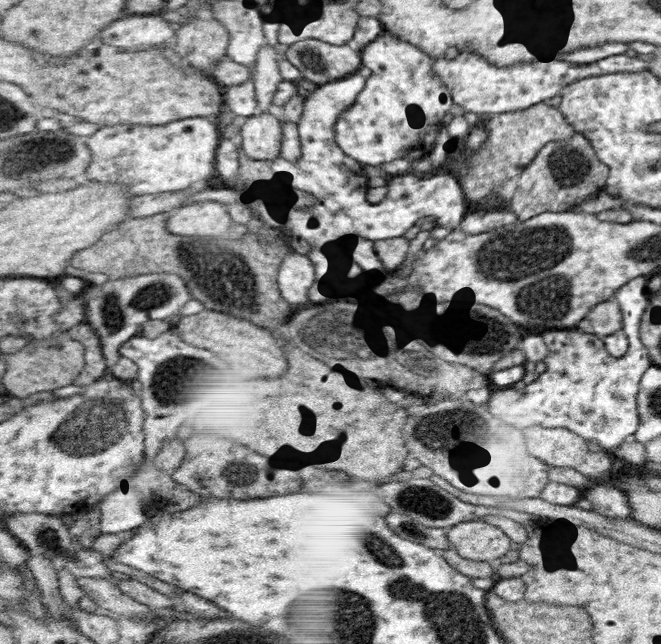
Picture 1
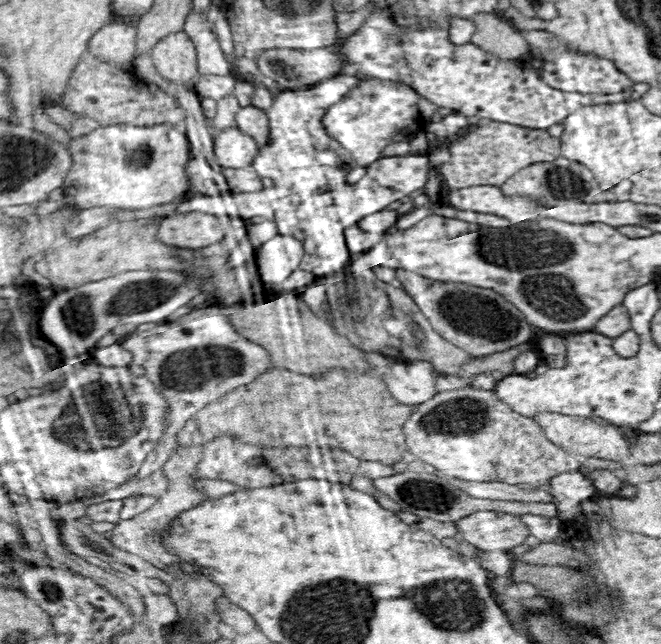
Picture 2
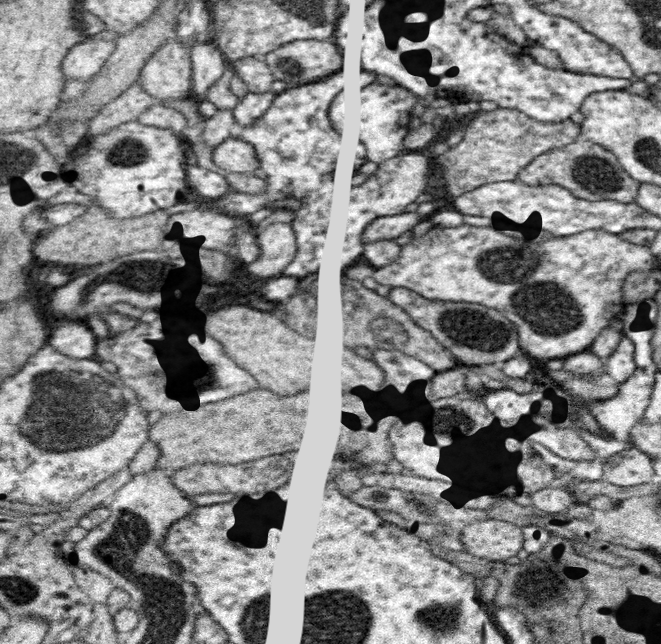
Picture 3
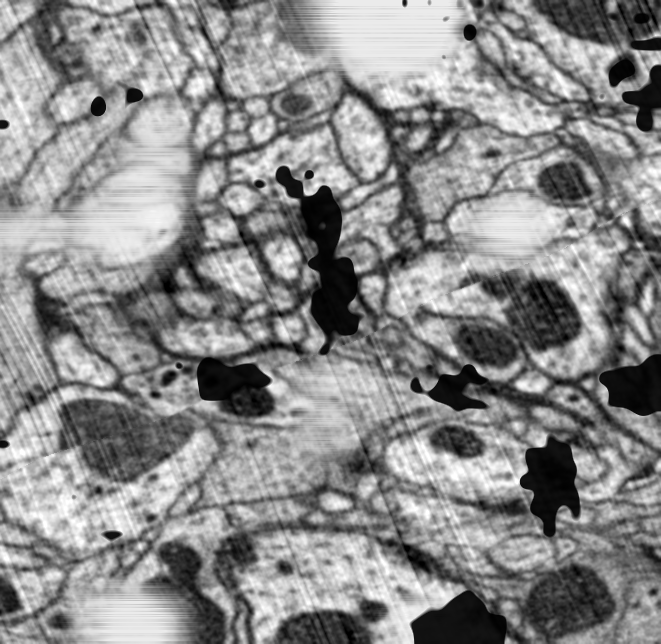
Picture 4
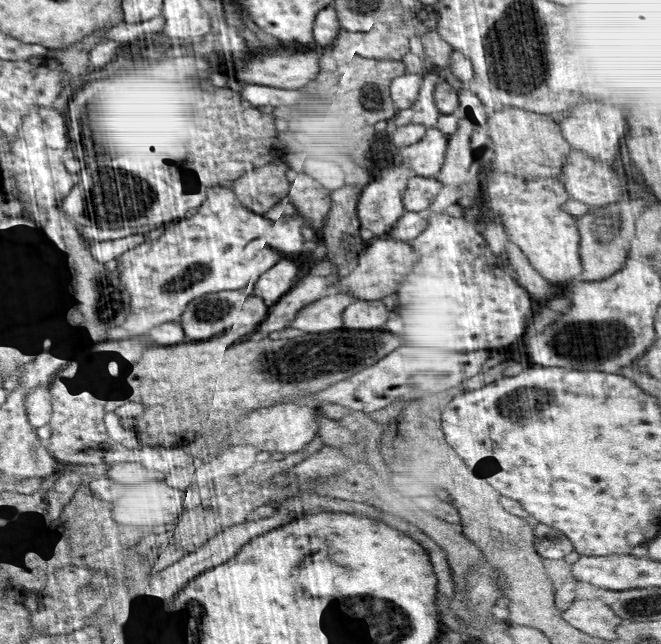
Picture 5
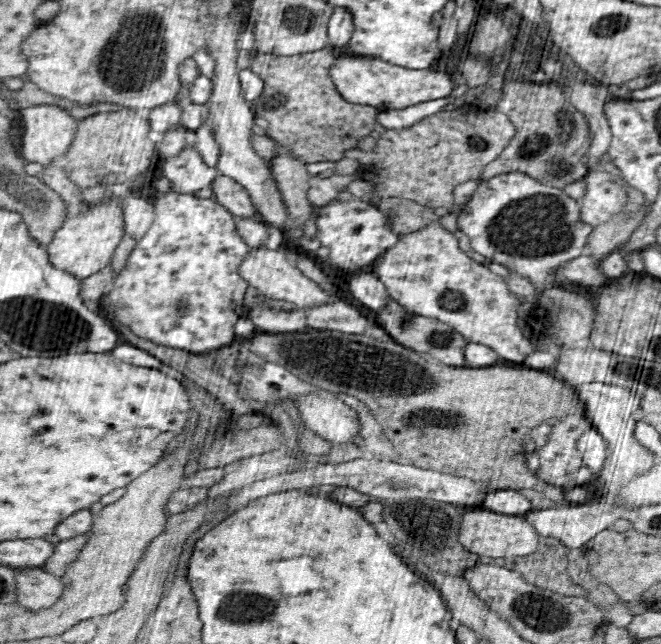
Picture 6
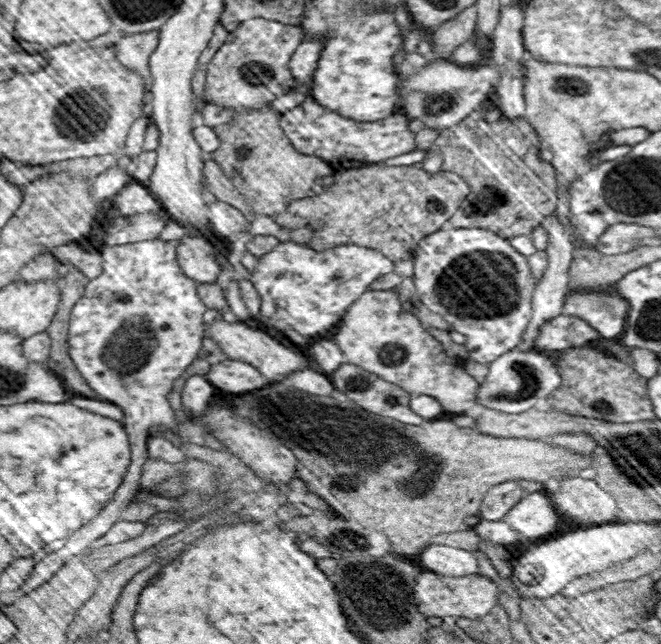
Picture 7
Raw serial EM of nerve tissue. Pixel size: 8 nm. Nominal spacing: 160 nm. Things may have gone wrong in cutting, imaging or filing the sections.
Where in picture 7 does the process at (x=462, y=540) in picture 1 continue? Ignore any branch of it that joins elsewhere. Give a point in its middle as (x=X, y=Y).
(x=467, y=596)

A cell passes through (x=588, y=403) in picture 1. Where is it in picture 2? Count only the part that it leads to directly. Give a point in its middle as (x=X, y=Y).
(x=595, y=382)

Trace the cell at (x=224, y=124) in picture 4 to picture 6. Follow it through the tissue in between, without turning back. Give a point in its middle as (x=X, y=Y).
(x=189, y=173)

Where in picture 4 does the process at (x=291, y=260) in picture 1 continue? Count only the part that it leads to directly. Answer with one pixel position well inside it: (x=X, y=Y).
(x=284, y=257)

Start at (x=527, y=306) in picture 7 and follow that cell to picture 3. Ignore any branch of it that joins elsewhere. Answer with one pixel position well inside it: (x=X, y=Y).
(x=557, y=211)

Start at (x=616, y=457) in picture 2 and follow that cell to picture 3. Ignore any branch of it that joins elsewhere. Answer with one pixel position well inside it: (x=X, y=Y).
(x=567, y=444)

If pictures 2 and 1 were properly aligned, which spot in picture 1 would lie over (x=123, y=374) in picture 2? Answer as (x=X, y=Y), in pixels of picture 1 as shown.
(x=118, y=380)

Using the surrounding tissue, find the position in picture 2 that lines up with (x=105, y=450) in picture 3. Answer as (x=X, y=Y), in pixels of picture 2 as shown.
(x=136, y=445)

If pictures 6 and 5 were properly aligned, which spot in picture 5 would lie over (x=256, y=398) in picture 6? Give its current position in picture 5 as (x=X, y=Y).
(x=383, y=404)

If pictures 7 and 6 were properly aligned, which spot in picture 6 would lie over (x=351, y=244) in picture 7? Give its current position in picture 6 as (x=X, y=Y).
(x=394, y=188)

